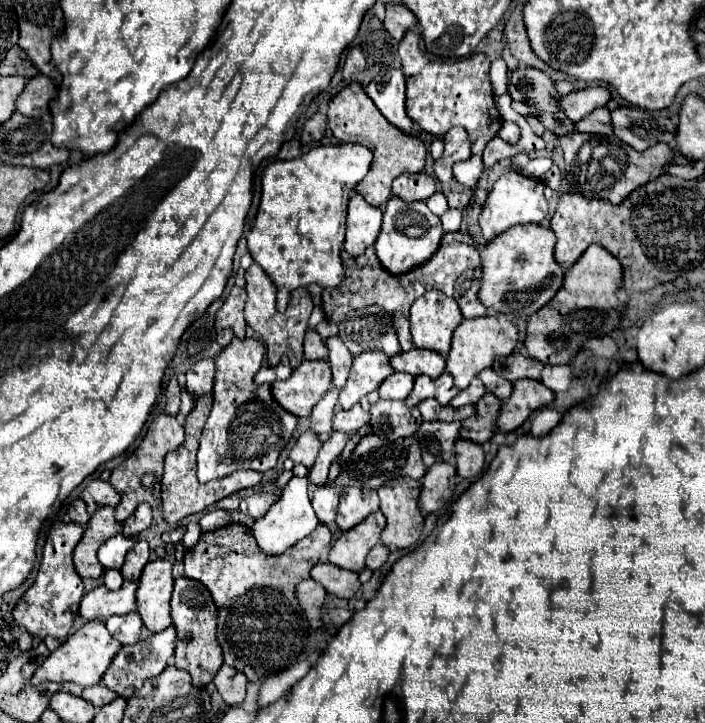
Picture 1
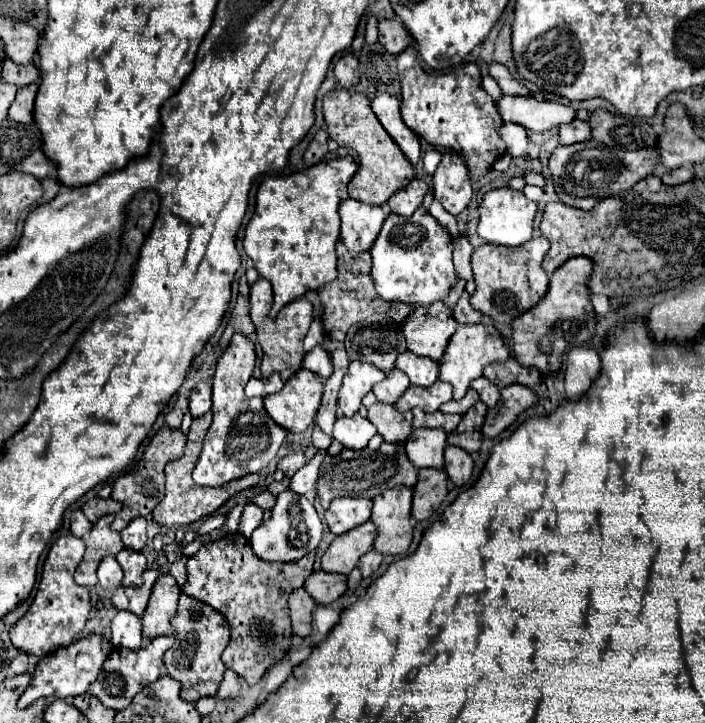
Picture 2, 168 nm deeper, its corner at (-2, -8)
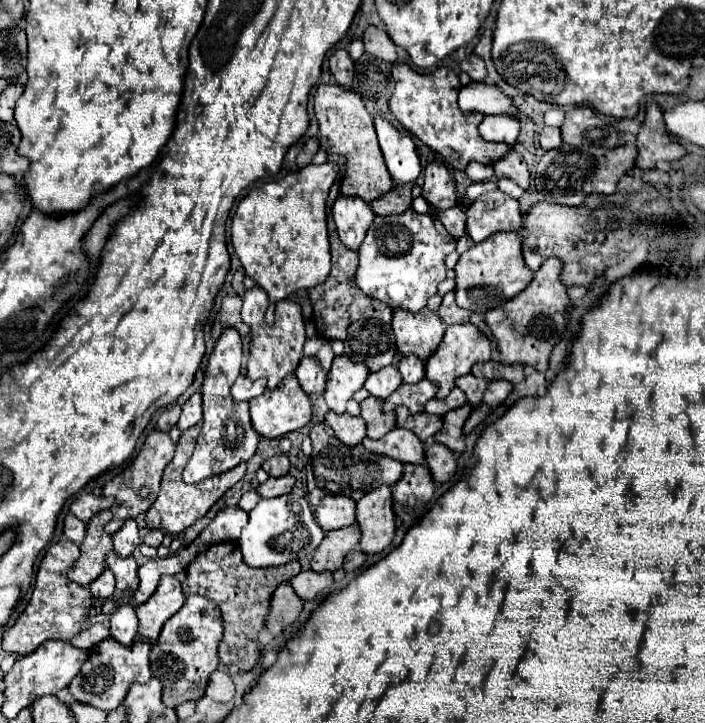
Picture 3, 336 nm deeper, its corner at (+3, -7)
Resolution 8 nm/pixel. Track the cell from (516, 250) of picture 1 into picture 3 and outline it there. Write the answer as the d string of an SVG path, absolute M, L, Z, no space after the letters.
M517 233L493 235L493 239L485 239L485 243L477 243L459 257L455 265L455 283L457 283L455 299L459 307L477 315L485 315L487 311L503 305L507 299L521 293L531 279L533 279L533 271L523 261L519 235Z

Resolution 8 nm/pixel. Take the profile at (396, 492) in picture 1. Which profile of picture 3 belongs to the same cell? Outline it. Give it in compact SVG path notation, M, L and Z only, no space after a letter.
M377 487L377 489L369 491L363 499L357 501L357 525L361 529L359 549L363 553L379 553L393 541L397 525L395 525L393 499L391 499L391 489L389 487Z

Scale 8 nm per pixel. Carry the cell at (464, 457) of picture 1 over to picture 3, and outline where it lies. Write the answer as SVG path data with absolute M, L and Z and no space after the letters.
M429 441L425 447L425 461L437 483L447 483L449 479L453 479L457 463L455 463L453 453L445 445L437 441Z

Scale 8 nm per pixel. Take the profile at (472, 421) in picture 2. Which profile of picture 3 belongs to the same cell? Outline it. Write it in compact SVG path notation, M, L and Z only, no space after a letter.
M463 405L457 407L449 413L443 415L443 429L437 431L437 435L433 435L433 439L437 443L447 445L453 453L463 453L465 451L465 441L463 441L463 423L467 421L471 413L471 405Z

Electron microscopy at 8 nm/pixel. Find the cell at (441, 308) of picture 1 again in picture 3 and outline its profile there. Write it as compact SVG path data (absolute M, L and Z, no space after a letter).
M397 307L393 309L391 327L395 333L395 347L399 355L415 355L423 361L439 347L445 333L445 325L429 309L409 313Z

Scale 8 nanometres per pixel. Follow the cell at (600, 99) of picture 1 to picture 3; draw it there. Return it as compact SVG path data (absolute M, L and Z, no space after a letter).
M471 81L459 91L459 107L463 111L477 111L481 115L509 113L515 115L515 107L509 97L505 97L495 85L487 81Z

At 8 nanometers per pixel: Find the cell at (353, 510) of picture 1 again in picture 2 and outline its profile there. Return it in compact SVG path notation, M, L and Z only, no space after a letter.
M338 498L326 510L326 524L332 534L340 536L348 530L370 520L372 500L364 498Z

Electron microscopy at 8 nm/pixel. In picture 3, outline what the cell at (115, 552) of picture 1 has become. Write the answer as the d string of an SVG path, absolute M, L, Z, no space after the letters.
M105 569L103 575L99 575L99 577L89 585L89 589L91 589L91 593L93 593L93 597L95 597L97 601L109 599L109 597L115 593L115 577L113 577L113 573L111 573L109 569Z

